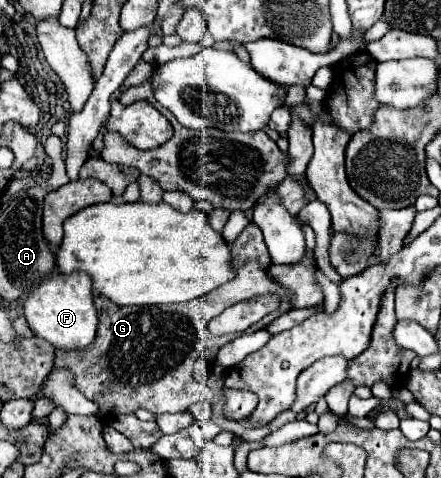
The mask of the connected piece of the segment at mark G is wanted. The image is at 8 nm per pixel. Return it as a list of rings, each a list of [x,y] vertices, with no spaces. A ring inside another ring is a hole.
[[[249,223],[243,233],[237,237],[235,245],[231,247],[231,255],[233,255],[233,269],[235,269],[235,277],[231,281],[227,281],[225,285],[217,287],[215,291],[193,299],[189,303],[179,303],[179,305],[153,305],[153,307],[119,307],[115,303],[111,303],[107,297],[97,295],[95,297],[95,307],[97,307],[97,315],[99,315],[99,327],[97,327],[97,341],[91,349],[87,349],[85,353],[67,353],[67,351],[57,351],[55,353],[55,367],[67,367],[75,373],[75,385],[79,387],[79,391],[91,399],[97,405],[97,417],[101,421],[109,421],[113,417],[125,415],[125,413],[133,413],[135,409],[147,409],[153,415],[163,415],[163,413],[179,413],[179,411],[187,411],[193,403],[197,401],[209,401],[215,403],[219,395],[225,397],[225,417],[233,419],[233,421],[241,421],[245,417],[249,417],[255,411],[257,405],[257,397],[249,391],[227,391],[221,389],[221,393],[209,389],[205,383],[195,379],[195,369],[201,361],[213,359],[213,355],[219,351],[221,345],[225,345],[227,341],[235,339],[235,335],[211,335],[209,331],[209,321],[213,317],[217,317],[219,313],[223,313],[227,307],[241,303],[241,301],[249,301],[253,297],[257,297],[263,291],[271,291],[281,295],[281,299],[287,299],[287,293],[283,291],[283,287],[279,287],[273,279],[269,279],[267,275],[267,265],[271,265],[269,253],[265,249],[265,241],[263,235],[259,233],[259,227]]]

